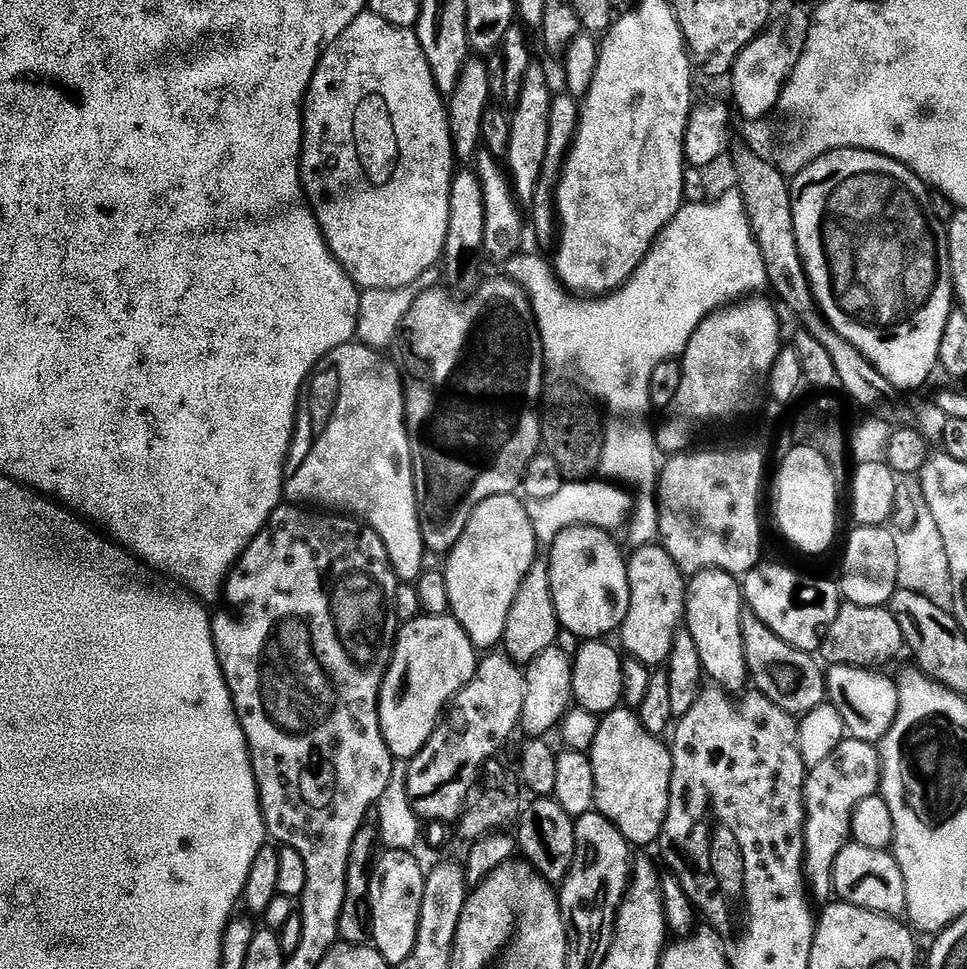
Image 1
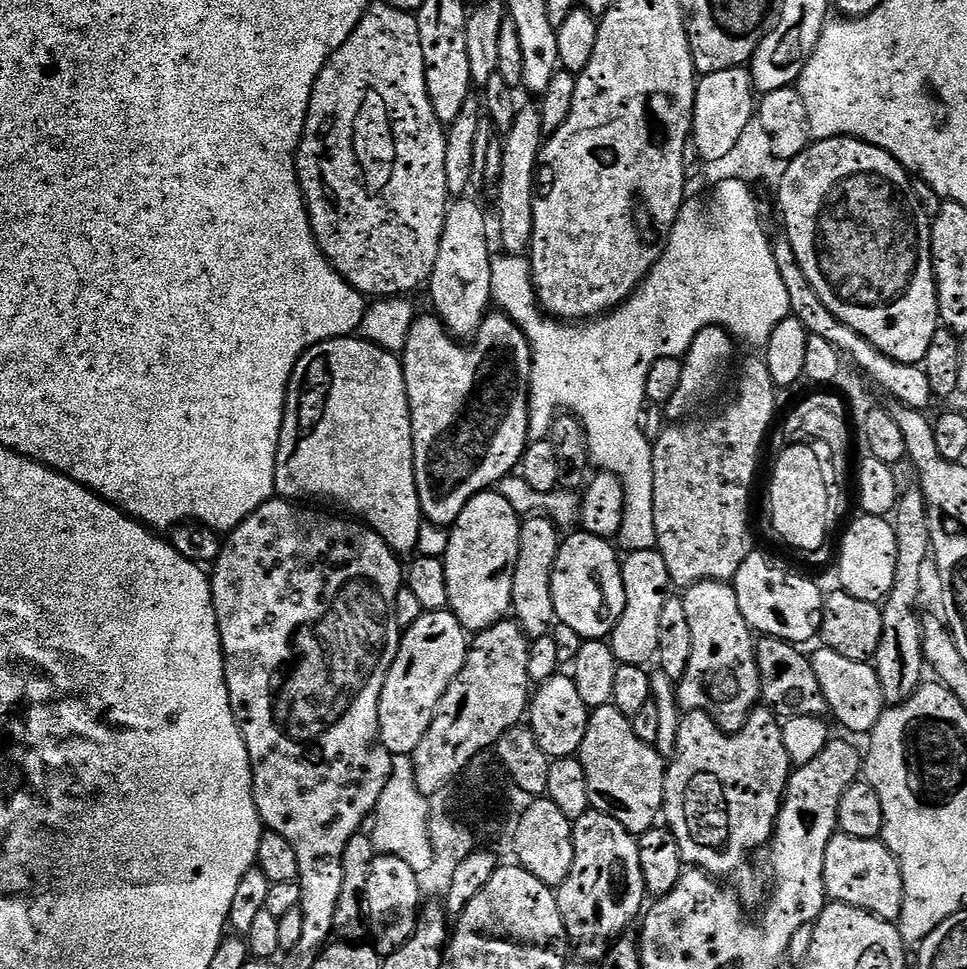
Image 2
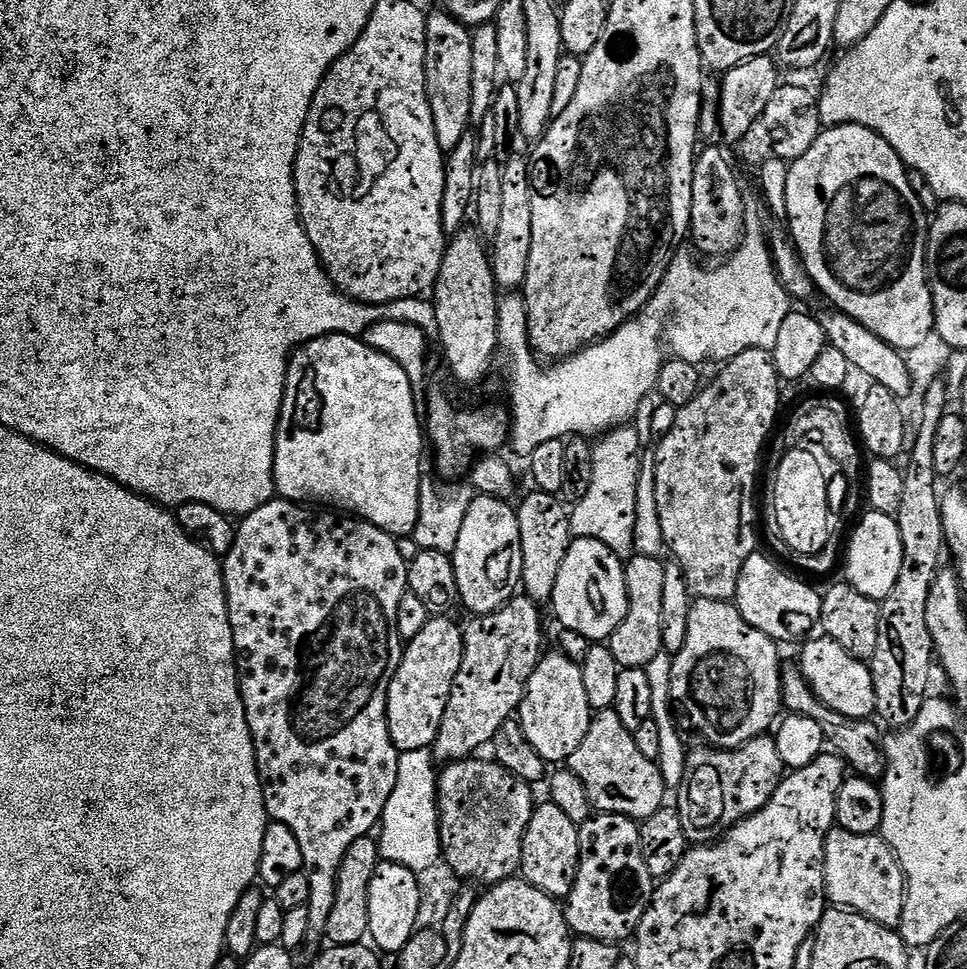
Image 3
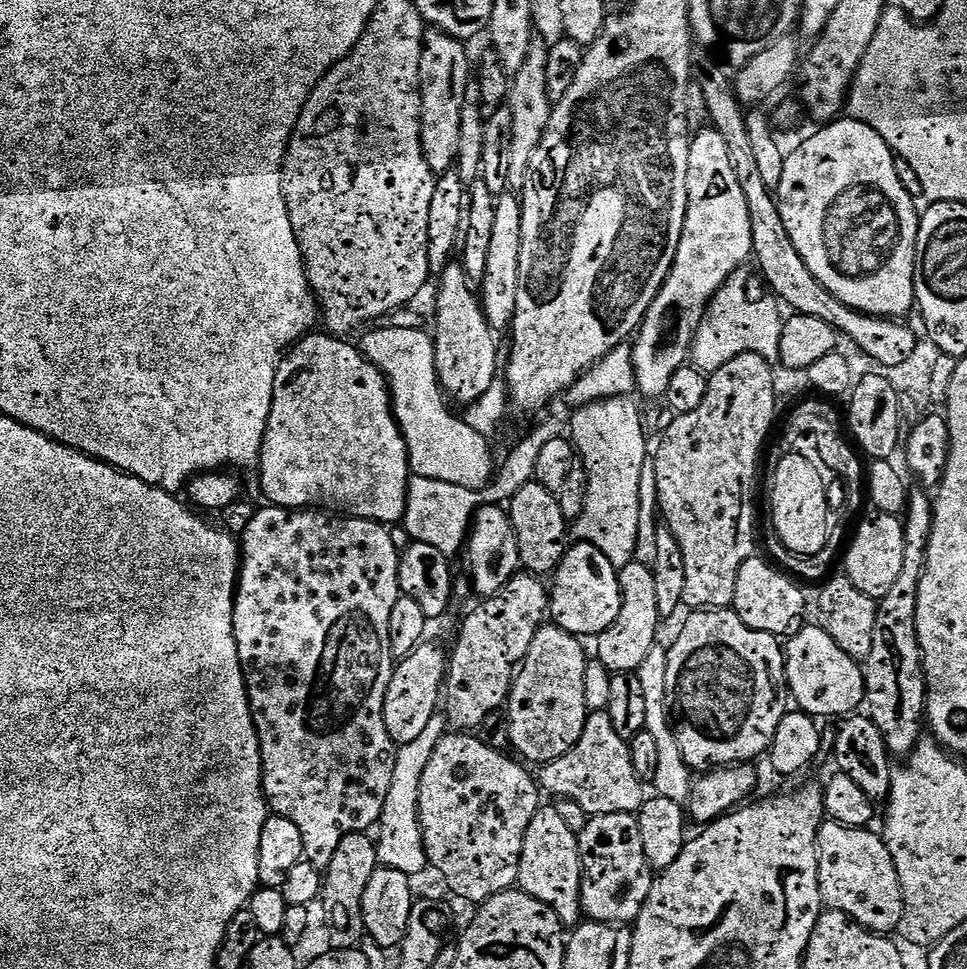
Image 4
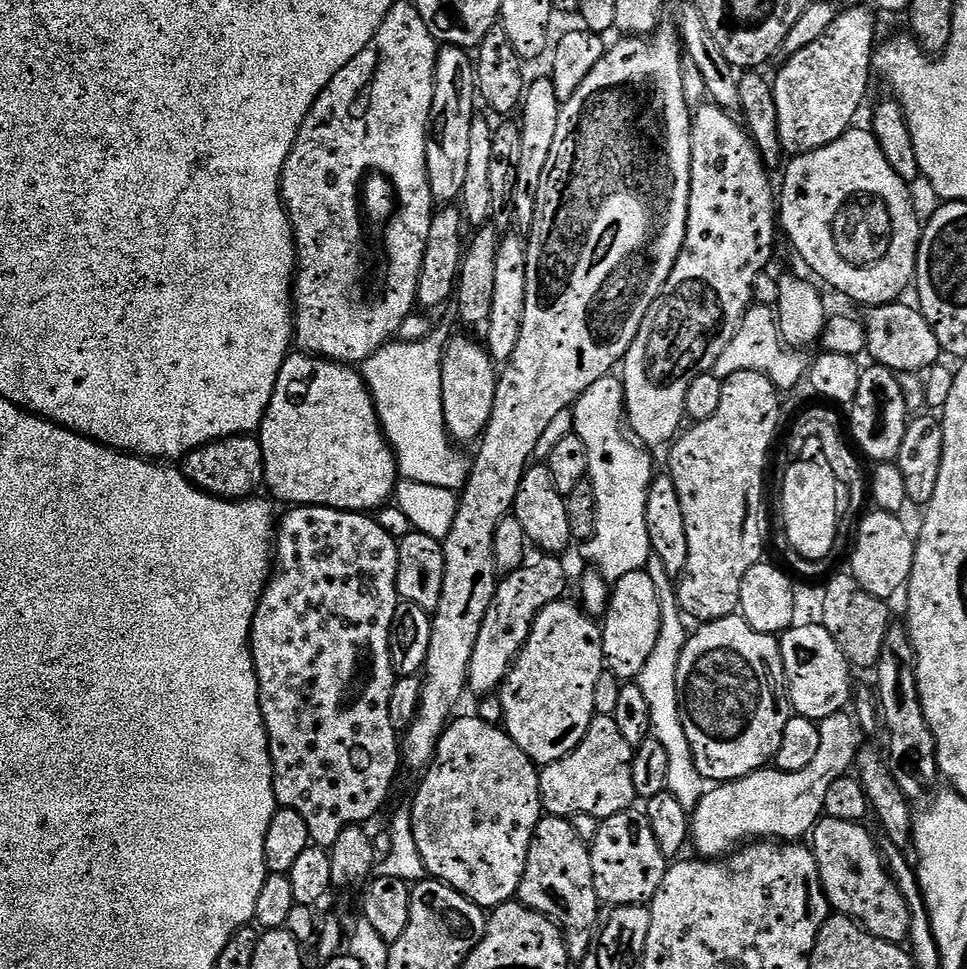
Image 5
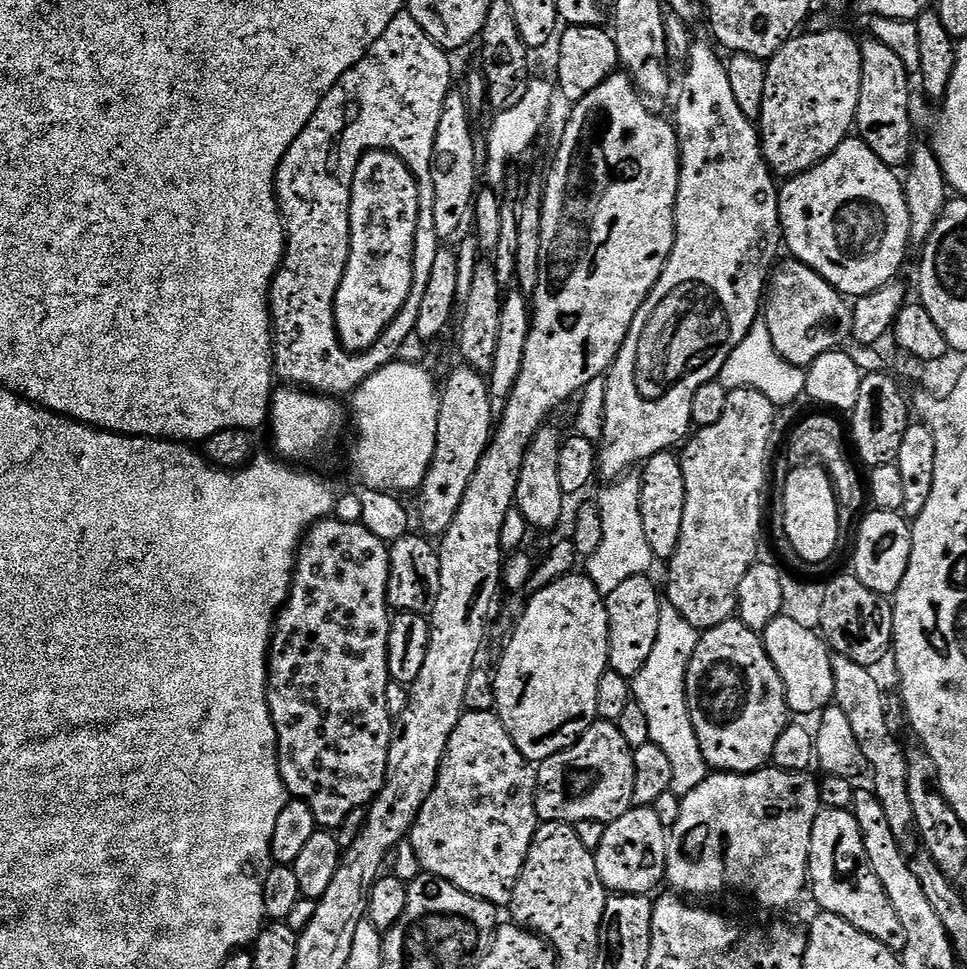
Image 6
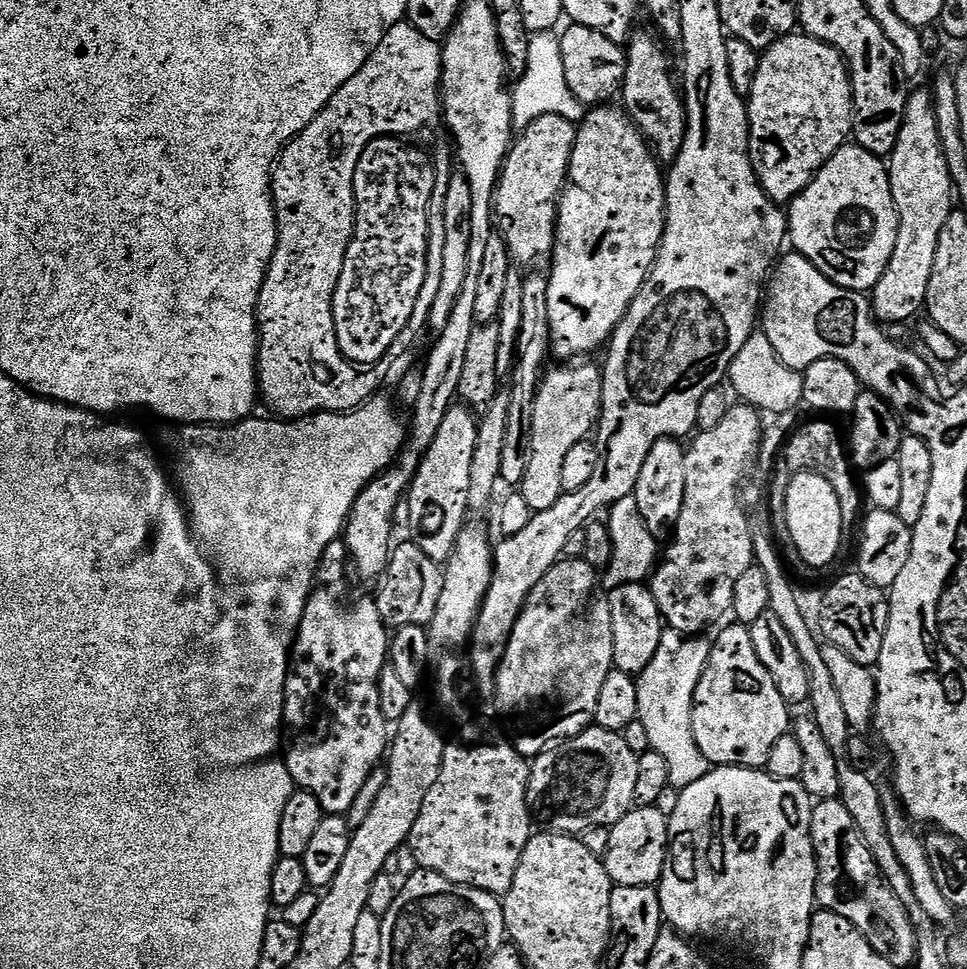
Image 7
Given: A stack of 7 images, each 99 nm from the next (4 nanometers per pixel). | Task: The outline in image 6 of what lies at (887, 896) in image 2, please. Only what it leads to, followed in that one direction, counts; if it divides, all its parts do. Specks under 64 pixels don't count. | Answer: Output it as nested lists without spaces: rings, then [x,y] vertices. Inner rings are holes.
[[[821,807],[814,818],[808,855],[808,882],[810,896],[812,892],[819,911],[838,914],[838,918],[846,918],[846,922],[870,934],[870,938],[878,938],[878,942],[893,952],[903,953],[906,930],[902,930],[902,922],[898,922],[898,914],[894,906],[890,906],[890,898],[886,898],[886,890],[882,890],[882,882],[878,882],[870,866],[870,858],[866,858],[862,830],[858,830],[858,822],[849,809]]]

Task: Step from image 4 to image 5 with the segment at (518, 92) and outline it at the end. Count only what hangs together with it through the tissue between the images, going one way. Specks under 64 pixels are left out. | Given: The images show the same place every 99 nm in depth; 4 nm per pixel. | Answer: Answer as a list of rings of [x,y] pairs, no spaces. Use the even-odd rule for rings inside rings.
[[[536,78],[527,85],[523,94],[522,107],[519,109],[518,123],[520,126],[520,141],[522,142],[522,158],[518,158],[518,186],[514,186],[512,199],[512,215],[517,225],[521,224],[524,230],[531,228],[534,222],[534,206],[538,202],[538,186],[542,182],[542,170],[546,170],[546,158],[550,158],[550,146],[554,146],[554,133],[558,130],[558,118],[562,102],[554,90],[551,79]]]

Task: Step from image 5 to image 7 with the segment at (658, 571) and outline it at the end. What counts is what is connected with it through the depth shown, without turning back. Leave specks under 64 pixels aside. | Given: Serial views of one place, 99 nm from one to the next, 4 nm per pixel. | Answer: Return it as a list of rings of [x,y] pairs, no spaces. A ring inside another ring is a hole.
[[[665,627],[650,666],[646,666],[646,670],[636,677],[638,719],[646,728],[651,751],[666,758],[666,766],[670,766],[670,785],[677,790],[694,786],[698,778],[710,771],[708,759],[702,750],[698,750],[698,742],[694,742],[692,707],[694,690],[698,690],[698,682],[702,678],[702,670],[706,670],[711,649],[711,639],[689,638]]]

